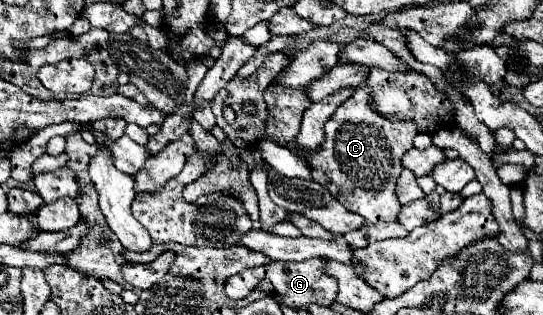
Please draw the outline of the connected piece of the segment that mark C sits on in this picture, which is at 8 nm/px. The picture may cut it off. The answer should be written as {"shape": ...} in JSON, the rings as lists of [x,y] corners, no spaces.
{"shape":[[[367,81],[337,107],[325,125],[327,141],[313,155],[311,177],[321,183],[345,209],[363,215],[367,221],[395,221],[401,209],[395,187],[403,171],[401,157],[413,149],[413,139],[419,133],[415,121],[383,117],[373,109],[371,89]]]}

